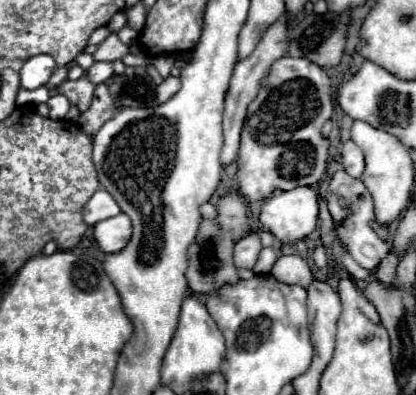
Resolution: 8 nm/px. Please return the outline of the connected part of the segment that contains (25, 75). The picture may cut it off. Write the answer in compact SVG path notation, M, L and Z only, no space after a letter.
M38 54L32 56L20 70L20 84L26 90L36 90L44 86L50 80L52 70L56 68L56 62L48 54Z

